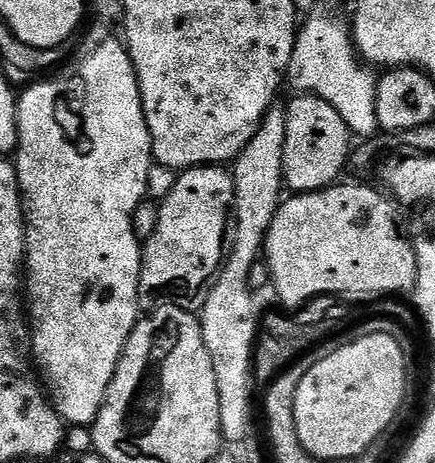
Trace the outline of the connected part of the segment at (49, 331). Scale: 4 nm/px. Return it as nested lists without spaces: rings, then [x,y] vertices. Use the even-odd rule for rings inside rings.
[[[121,39],[106,40],[82,65],[78,68],[78,76],[70,76],[67,80],[42,80],[31,83],[17,97],[16,103],[18,105],[18,147],[16,149],[16,167],[18,169],[18,189],[22,191],[22,211],[26,218],[26,262],[24,265],[24,292],[28,297],[28,323],[32,333],[32,359],[36,365],[37,371],[40,373],[41,379],[44,381],[45,387],[48,389],[49,399],[52,401],[55,408],[58,409],[58,415],[62,417],[67,425],[93,425],[94,419],[100,414],[100,406],[104,402],[104,398],[108,394],[108,386],[112,382],[112,378],[116,374],[116,366],[122,357],[124,346],[128,342],[128,338],[132,334],[132,330],[137,326],[140,319],[140,305],[138,302],[138,287],[140,286],[140,274],[142,273],[142,250],[143,245],[136,238],[134,233],[134,215],[138,207],[142,205],[143,200],[147,199],[150,188],[150,164],[155,163],[154,159],[154,143],[150,137],[148,130],[148,122],[146,115],[142,109],[142,91],[138,85],[138,75],[134,69],[134,63],[130,61],[129,51]]]

